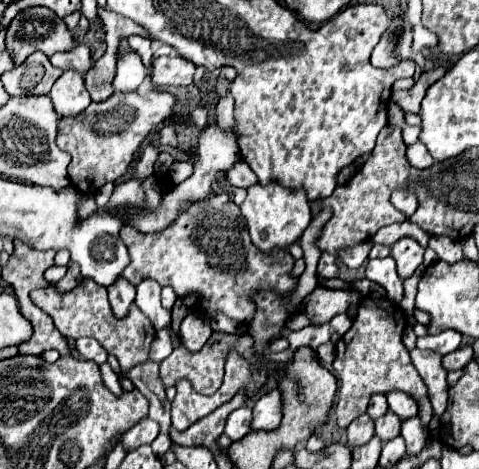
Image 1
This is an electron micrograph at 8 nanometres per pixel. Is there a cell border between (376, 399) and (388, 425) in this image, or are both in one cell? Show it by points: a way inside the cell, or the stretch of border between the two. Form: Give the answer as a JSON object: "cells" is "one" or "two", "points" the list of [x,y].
{"cells":"two","points":[[374,421],[378,420],[379,418],[382,418],[389,411]]}

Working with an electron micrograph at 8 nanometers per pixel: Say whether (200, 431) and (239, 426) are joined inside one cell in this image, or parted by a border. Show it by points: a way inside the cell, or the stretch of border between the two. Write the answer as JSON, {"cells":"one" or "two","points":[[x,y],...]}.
{"cells":"two","points":[[224,433],[225,422],[227,422],[227,416],[231,412],[233,412],[233,410],[240,408],[242,405],[245,405]]}

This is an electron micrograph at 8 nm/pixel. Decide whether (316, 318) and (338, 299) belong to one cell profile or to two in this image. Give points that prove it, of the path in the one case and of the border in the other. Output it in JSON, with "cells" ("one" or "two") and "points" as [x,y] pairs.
{"cells":"one","points":[[328,310]]}

